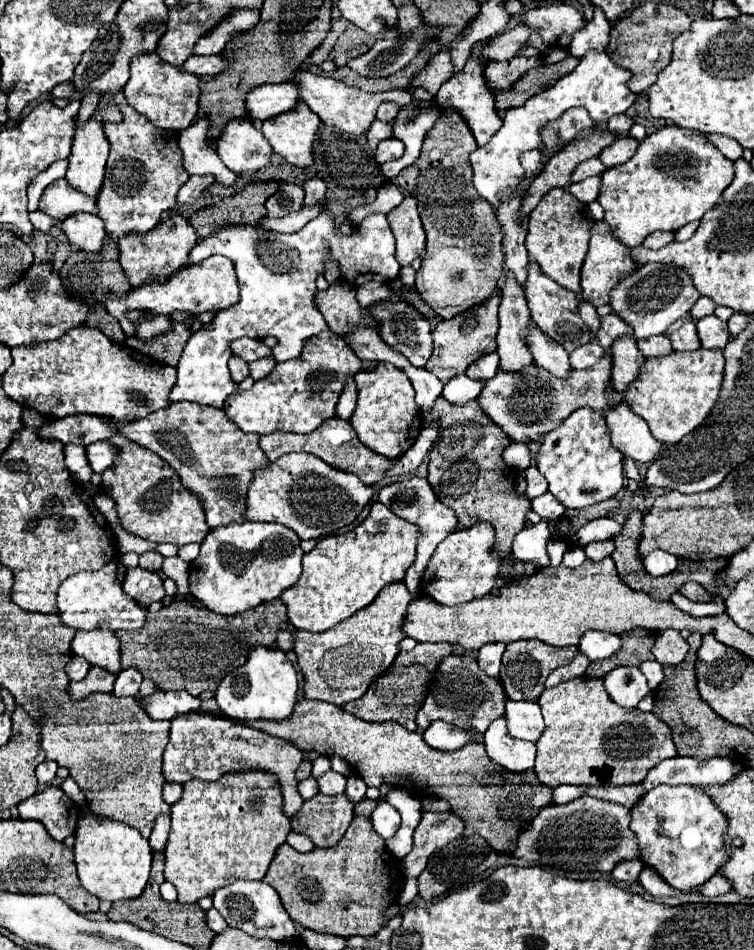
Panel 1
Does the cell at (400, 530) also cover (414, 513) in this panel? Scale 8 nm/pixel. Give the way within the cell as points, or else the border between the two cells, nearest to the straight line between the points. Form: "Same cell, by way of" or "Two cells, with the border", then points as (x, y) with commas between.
Two cells, with the border (379, 502), (388, 507), (397, 517), (416, 525), (420, 531), (415, 562), (409, 567), (403, 581)

